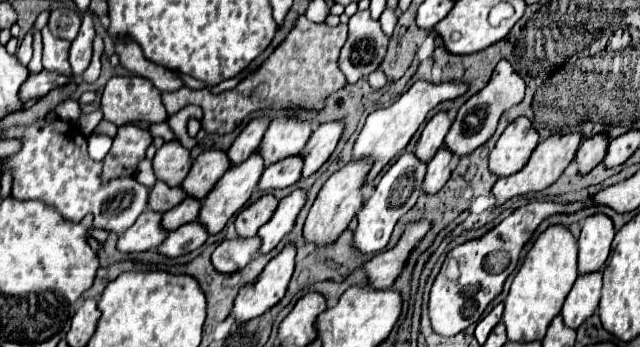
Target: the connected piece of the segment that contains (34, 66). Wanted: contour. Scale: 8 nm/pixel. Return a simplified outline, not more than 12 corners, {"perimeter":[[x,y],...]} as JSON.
{"perimeter":[[34,30],[34,56],[28,64],[30,72],[42,70],[42,38]]}

